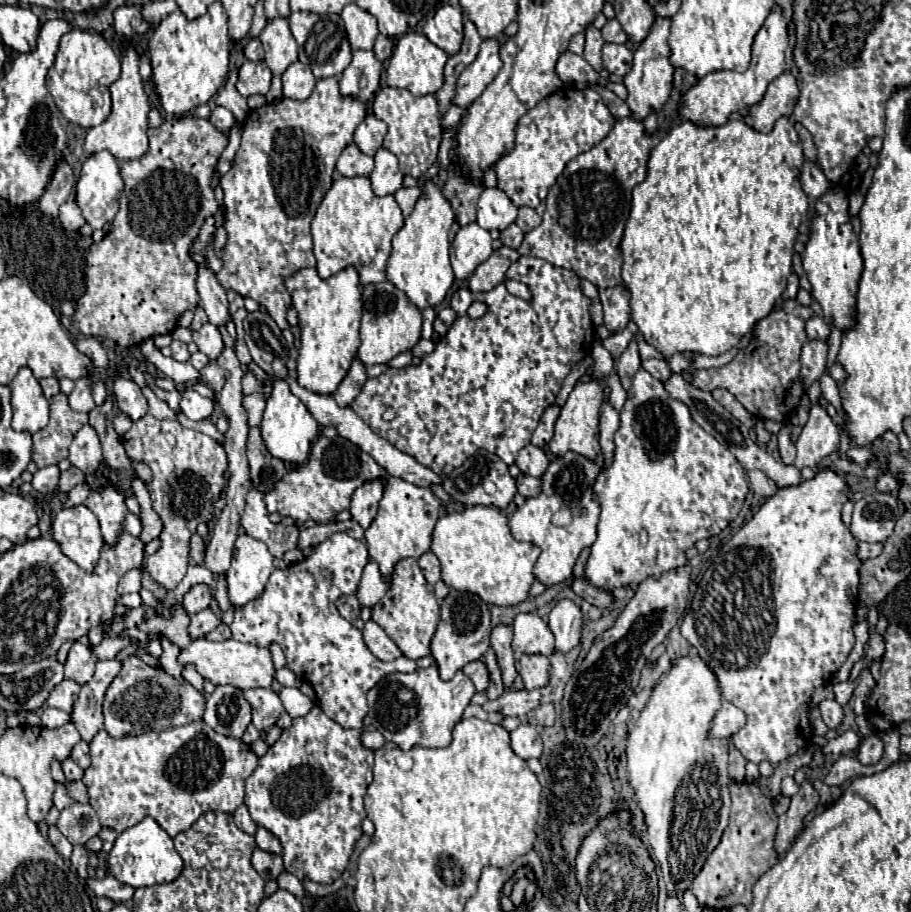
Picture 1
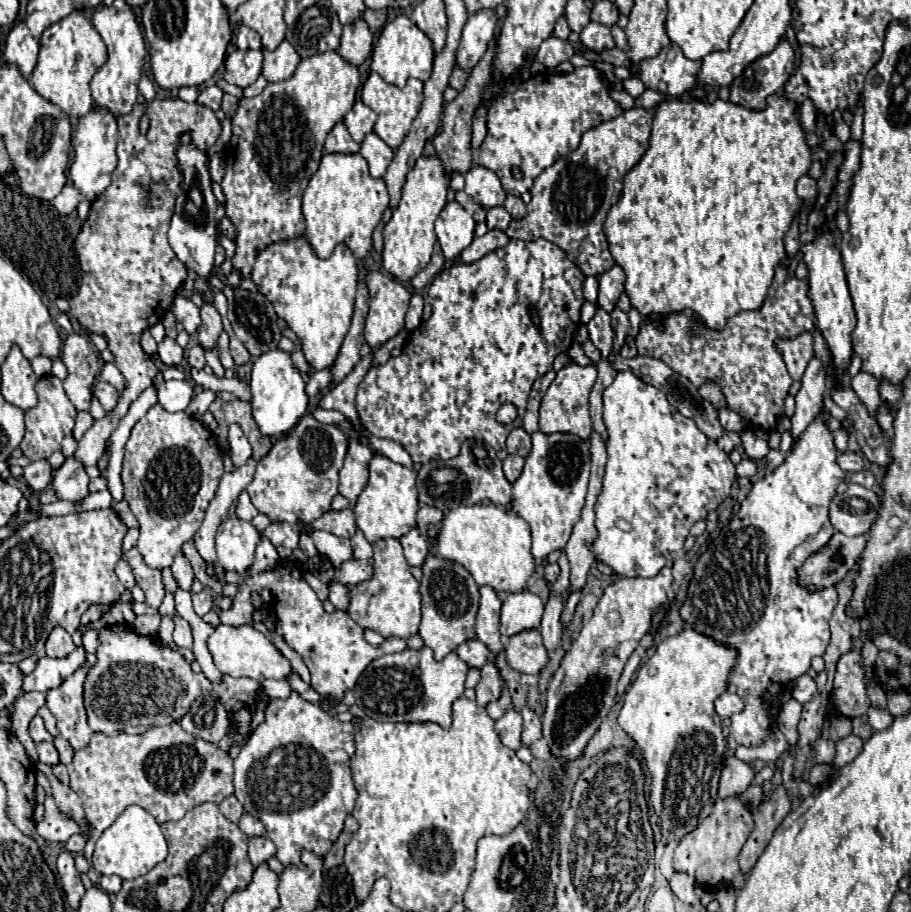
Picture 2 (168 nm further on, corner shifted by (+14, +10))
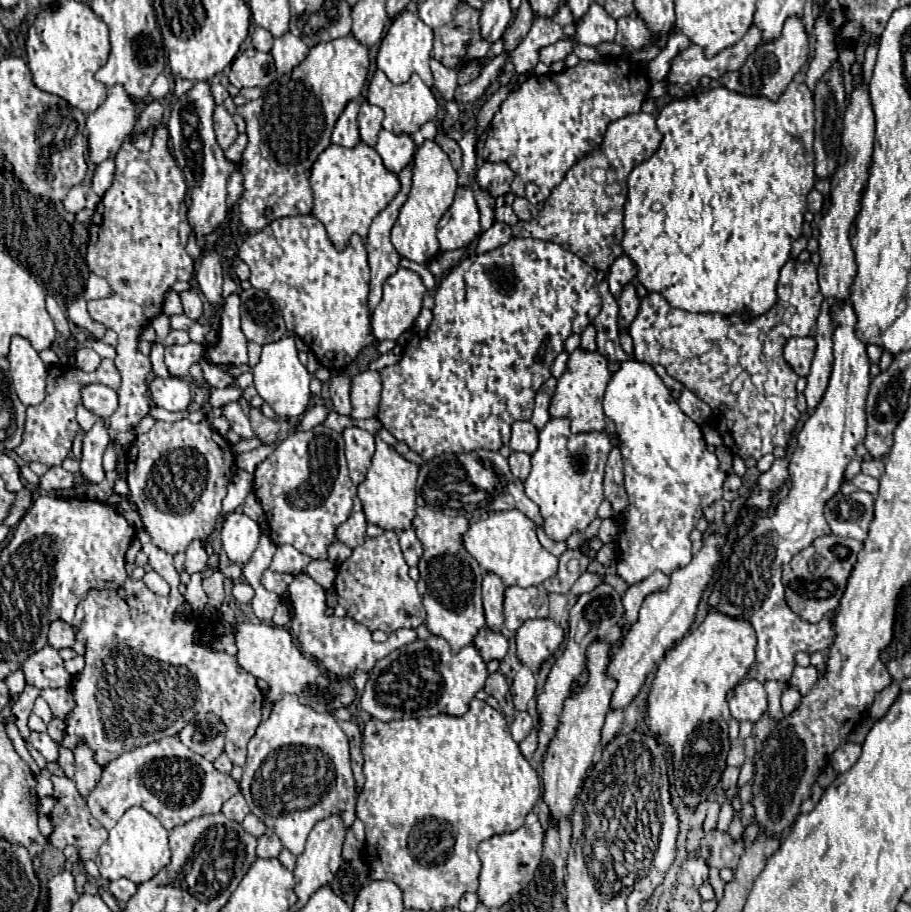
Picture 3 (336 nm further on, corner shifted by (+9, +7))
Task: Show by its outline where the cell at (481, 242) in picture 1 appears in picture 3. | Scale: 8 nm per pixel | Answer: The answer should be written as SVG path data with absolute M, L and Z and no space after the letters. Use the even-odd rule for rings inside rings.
M459 186L453 204L449 206L437 228L441 250L445 252L467 246L479 234L479 230L479 210L473 198L473 190L467 186Z

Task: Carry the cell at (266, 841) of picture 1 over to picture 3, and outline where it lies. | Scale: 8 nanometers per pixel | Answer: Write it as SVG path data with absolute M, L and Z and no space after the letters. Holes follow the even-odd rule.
M247 814L245 816L245 820L241 822L241 826L245 828L245 832L249 832L249 834L253 834L255 838L259 838L259 836L263 836L265 834L265 824L255 816L255 814Z

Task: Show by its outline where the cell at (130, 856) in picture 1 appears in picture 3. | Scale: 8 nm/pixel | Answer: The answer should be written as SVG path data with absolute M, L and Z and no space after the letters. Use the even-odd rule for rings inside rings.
M129 808L109 830L107 842L99 848L97 866L105 880L129 878L135 884L143 884L151 880L161 868L165 868L169 860L171 850L167 844L167 830L163 828L163 824L143 808Z

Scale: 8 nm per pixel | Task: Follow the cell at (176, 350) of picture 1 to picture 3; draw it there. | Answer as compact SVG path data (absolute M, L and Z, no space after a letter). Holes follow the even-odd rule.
M189 342L185 346L165 348L165 366L171 376L185 378L191 364L201 360L201 356L203 356L203 346L195 344L195 342Z

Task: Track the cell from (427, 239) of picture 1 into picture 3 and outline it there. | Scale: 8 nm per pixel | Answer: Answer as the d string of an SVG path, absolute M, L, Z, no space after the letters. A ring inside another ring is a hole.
M425 140L417 148L411 170L411 192L399 210L399 218L391 230L391 242L403 258L413 260L417 264L429 264L429 260L439 252L437 224L453 202L457 188L457 172L451 166L449 156L439 148L435 140Z

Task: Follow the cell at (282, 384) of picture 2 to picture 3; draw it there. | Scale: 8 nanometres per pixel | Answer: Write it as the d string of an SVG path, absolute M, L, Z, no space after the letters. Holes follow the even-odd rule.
M283 336L277 342L265 344L257 366L253 368L253 374L255 374L255 388L257 388L259 396L279 416L287 416L289 420L299 420L301 418L301 414L305 412L305 408L309 404L309 398L311 398L311 392L309 392L311 374L307 372L307 368L297 358L297 346L295 346L293 336Z

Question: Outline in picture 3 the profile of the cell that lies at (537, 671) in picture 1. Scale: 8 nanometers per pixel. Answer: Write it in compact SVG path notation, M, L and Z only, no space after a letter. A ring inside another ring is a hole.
M551 618L527 620L517 630L517 658L533 672L559 648L563 642L563 628Z

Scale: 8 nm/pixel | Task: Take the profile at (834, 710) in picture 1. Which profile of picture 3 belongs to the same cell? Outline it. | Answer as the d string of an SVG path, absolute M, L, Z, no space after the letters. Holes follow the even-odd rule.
M795 666L795 670L793 670L793 674L791 674L791 680L789 680L789 684L795 688L795 690L799 690L801 694L805 694L805 692L809 692L809 688L813 686L817 682L817 668L815 666Z

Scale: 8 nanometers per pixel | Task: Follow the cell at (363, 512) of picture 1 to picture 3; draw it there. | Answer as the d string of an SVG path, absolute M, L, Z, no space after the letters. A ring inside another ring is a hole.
M349 426L343 430L345 438L345 456L351 472L351 480L359 484L365 478L365 472L371 464L375 452L375 438L359 426Z

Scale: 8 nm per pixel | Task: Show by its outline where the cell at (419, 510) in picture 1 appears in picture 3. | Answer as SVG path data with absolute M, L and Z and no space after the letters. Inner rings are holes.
M375 436L377 450L373 454L373 462L365 474L365 480L357 486L357 496L363 504L363 512L369 524L377 524L385 530L407 530L415 516L415 482L419 466L405 460L399 452L395 452L389 444L385 444L379 436Z

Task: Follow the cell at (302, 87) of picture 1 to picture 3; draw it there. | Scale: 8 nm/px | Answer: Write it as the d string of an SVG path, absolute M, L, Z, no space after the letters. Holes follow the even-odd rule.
M287 32L279 38L275 38L271 54L275 58L277 72L285 74L285 72L291 72L301 60L305 60L305 56L309 54L309 46L301 38Z

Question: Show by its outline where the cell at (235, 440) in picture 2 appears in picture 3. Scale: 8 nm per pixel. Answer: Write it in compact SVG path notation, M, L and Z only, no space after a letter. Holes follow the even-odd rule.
M227 402L221 406L221 412L223 416L227 418L227 422L231 424L231 428L241 434L241 438L249 440L253 436L253 430L251 430L251 424L249 424L249 418L245 416L243 408L239 402Z

